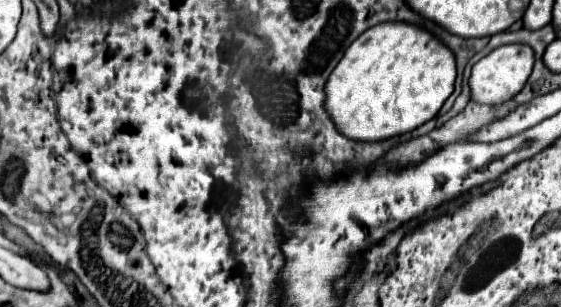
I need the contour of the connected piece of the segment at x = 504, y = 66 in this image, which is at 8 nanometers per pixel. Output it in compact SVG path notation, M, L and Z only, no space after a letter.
M502 45L482 57L470 73L468 85L470 85L470 99L476 99L476 103L484 105L500 105L512 99L514 95L524 89L524 83L530 77L534 65L534 51L528 45Z

